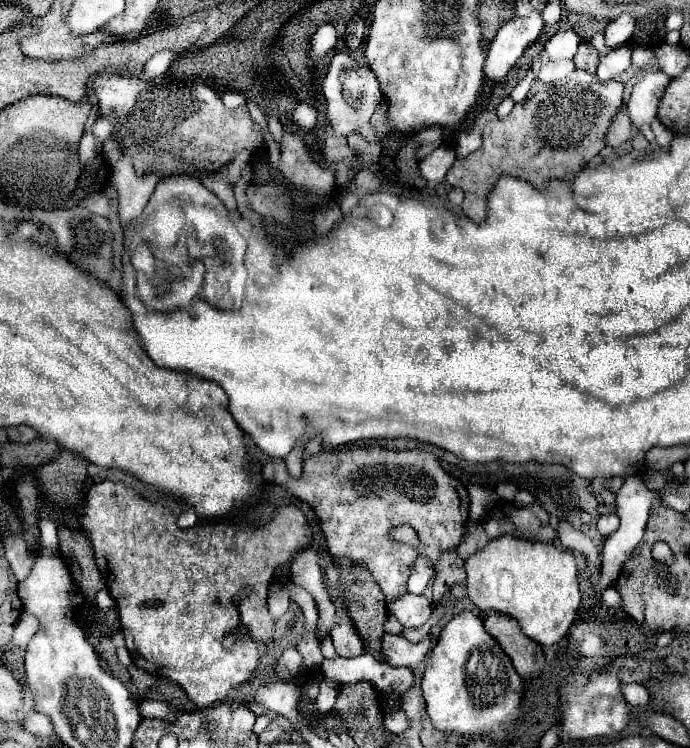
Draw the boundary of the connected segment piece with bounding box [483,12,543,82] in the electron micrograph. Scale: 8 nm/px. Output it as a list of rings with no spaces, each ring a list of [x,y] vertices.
[[[531,12],[529,16],[511,18],[501,26],[497,38],[493,38],[491,48],[485,58],[485,76],[493,82],[503,80],[507,72],[517,64],[523,50],[539,38],[543,30],[541,12]]]

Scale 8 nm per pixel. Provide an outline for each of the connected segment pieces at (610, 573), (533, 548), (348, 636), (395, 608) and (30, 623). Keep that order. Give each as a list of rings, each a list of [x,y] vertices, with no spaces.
[[[629,476],[625,478],[625,484],[623,488],[617,492],[617,514],[621,518],[621,526],[617,532],[613,532],[611,536],[605,538],[605,544],[603,544],[603,566],[601,566],[601,576],[599,576],[599,588],[605,590],[609,588],[611,584],[615,584],[615,580],[619,578],[621,574],[621,566],[623,562],[631,556],[631,552],[635,550],[635,546],[641,542],[643,538],[643,532],[645,532],[645,524],[647,524],[647,518],[649,518],[649,512],[653,508],[655,502],[661,502],[661,494],[659,492],[651,492],[647,490],[647,486],[643,484],[643,480],[639,476]]]
[[[505,534],[469,556],[465,572],[467,594],[481,612],[499,612],[515,618],[525,636],[541,646],[551,646],[563,640],[577,616],[581,594],[577,560],[571,550]]]
[[[349,618],[345,622],[339,622],[333,626],[331,640],[333,640],[337,654],[343,658],[355,658],[355,656],[363,654],[363,644],[361,644],[357,630]]]
[[[405,592],[395,602],[389,602],[391,614],[405,626],[405,628],[419,628],[431,616],[431,604],[425,596],[415,596]]]
[[[25,611],[21,612],[19,620],[15,624],[12,642],[16,644],[29,642],[38,627],[39,621],[35,616]]]

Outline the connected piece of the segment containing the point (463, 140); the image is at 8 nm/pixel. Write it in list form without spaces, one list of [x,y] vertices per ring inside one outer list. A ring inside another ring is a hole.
[[[465,130],[457,134],[457,144],[455,144],[455,152],[459,158],[475,152],[477,148],[481,148],[481,134],[475,130]]]

